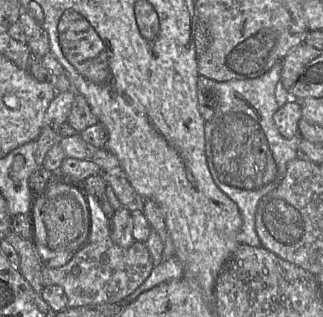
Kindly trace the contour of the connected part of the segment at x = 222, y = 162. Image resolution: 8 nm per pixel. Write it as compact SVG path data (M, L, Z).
M282 61L276 62L269 71L254 79L217 82L219 105L213 118L205 122L205 150L210 173L220 190L238 206L243 223L236 237L237 242L253 247L261 246L255 228L258 204L266 194L280 184L288 163L297 158L297 150L302 139L299 133L291 139L284 138L274 122L276 111L290 101L290 94L280 81L281 73Z

